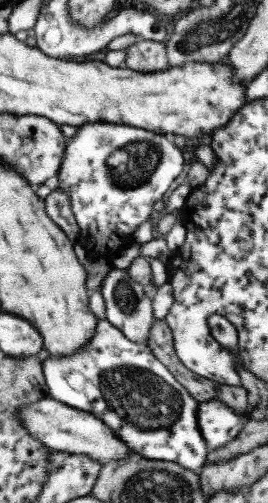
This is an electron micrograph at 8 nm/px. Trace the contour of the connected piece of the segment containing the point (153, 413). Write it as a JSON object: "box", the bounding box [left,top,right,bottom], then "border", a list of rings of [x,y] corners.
{"box":[42,320,208,472],"border":[[[107,320],[97,321],[89,344],[79,348],[75,354],[47,356],[42,362],[42,373],[49,398],[101,419],[113,429],[115,435],[119,435],[119,441],[125,442],[131,452],[141,455],[144,459],[174,463],[193,472],[198,471],[206,462],[205,454],[208,448],[197,425],[197,400],[193,399],[173,378],[165,365],[152,355],[146,344],[135,344],[127,340],[123,333]]]}

